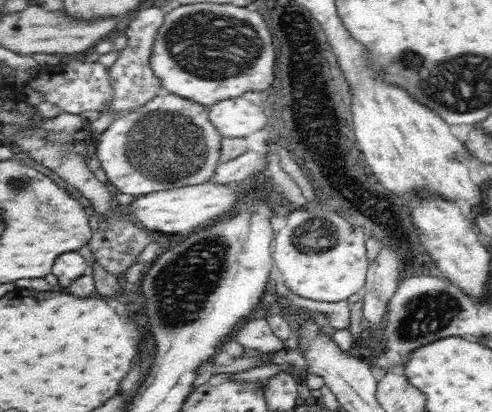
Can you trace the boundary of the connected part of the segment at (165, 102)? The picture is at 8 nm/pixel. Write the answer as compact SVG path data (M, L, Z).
M167 94L164 96L156 96L149 103L141 106L139 109L134 109L129 113L123 114L115 119L110 126L100 135L98 142L94 142L94 147L97 150L98 161L100 161L101 168L106 173L107 179L111 184L116 186L120 192L124 194L132 194L132 196L149 195L153 192L182 188L185 186L192 186L197 184L204 184L211 180L214 176L216 167L220 164L221 148L222 148L223 136L218 132L218 129L214 126L214 123L209 117L209 107L203 104L198 104L193 100L186 100L181 96L175 94Z

